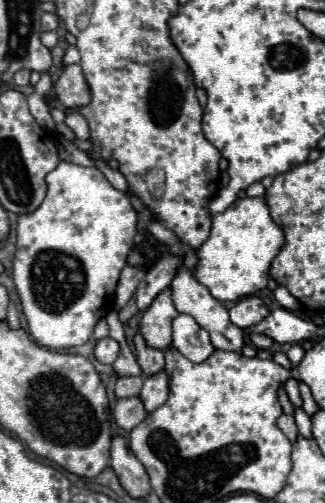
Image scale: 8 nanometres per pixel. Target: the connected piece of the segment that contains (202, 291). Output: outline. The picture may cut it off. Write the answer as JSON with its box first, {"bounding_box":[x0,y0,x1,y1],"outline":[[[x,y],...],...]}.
{"bounding_box":[170,266,244,352],"outline":[[[178,266],[176,268],[176,276],[170,284],[170,290],[172,290],[172,300],[174,300],[174,306],[178,312],[184,312],[184,314],[190,314],[204,330],[208,330],[210,334],[210,340],[214,344],[214,348],[222,348],[222,350],[234,350],[234,352],[242,352],[242,346],[244,346],[244,332],[230,324],[230,318],[228,318],[228,310],[210,294],[210,290],[206,286],[202,286],[194,274],[184,268],[184,266]]]}

